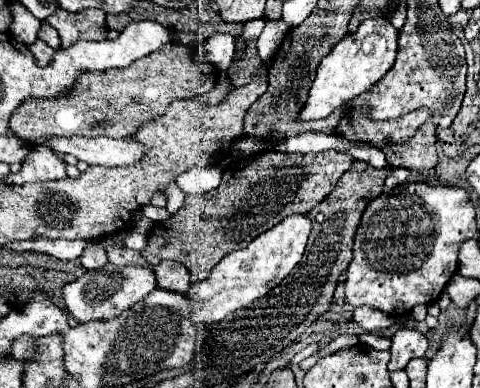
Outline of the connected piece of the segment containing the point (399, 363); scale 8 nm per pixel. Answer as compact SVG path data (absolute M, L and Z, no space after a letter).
M398 330L392 336L392 360L388 364L388 370L404 370L406 364L416 358L416 356L424 356L428 350L428 340L424 334L420 334L418 330Z

